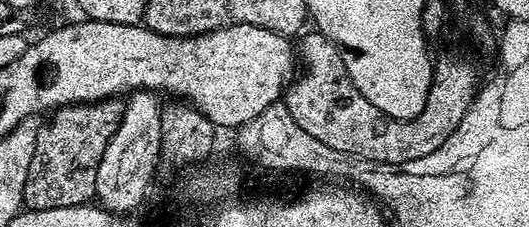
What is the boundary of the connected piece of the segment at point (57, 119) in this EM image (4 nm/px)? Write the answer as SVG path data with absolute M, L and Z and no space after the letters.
M115 97L99 99L97 103L71 103L69 107L59 107L53 112L47 118L50 120L38 128L36 153L28 169L23 204L32 211L89 204L95 198L100 157L104 157L104 149L108 149L108 141L112 141L125 108L125 102Z

